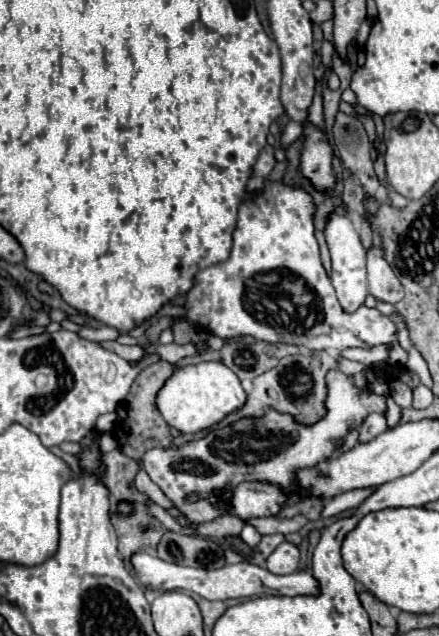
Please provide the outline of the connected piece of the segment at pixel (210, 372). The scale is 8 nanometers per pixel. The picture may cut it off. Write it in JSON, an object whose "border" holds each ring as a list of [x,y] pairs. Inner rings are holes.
{"border":[[[215,361],[177,369],[157,395],[157,407],[163,419],[179,433],[199,433],[203,429],[209,429],[221,423],[229,413],[243,407],[245,401],[247,393],[243,391],[237,375],[223,363]]]}

